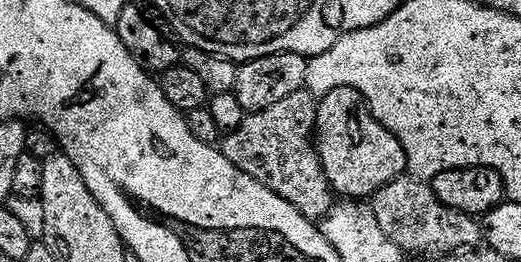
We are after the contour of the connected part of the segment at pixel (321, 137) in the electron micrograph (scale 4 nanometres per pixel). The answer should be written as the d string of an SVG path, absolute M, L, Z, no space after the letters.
M348 87L334 89L317 102L314 146L327 186L352 201L367 200L408 171L400 143L348 143Z

